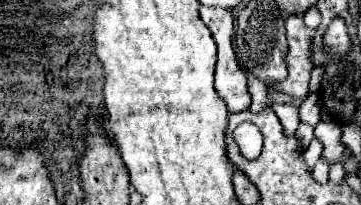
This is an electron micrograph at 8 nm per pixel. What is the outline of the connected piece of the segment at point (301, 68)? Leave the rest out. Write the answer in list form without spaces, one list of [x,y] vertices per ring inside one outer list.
[[[302,16],[286,18],[288,78],[284,82],[276,84],[276,90],[284,92],[292,98],[298,98],[298,100],[304,100],[306,92],[308,92],[308,82],[310,82],[310,72],[312,72],[312,64],[308,60],[312,34],[314,34],[314,30],[304,26]]]

